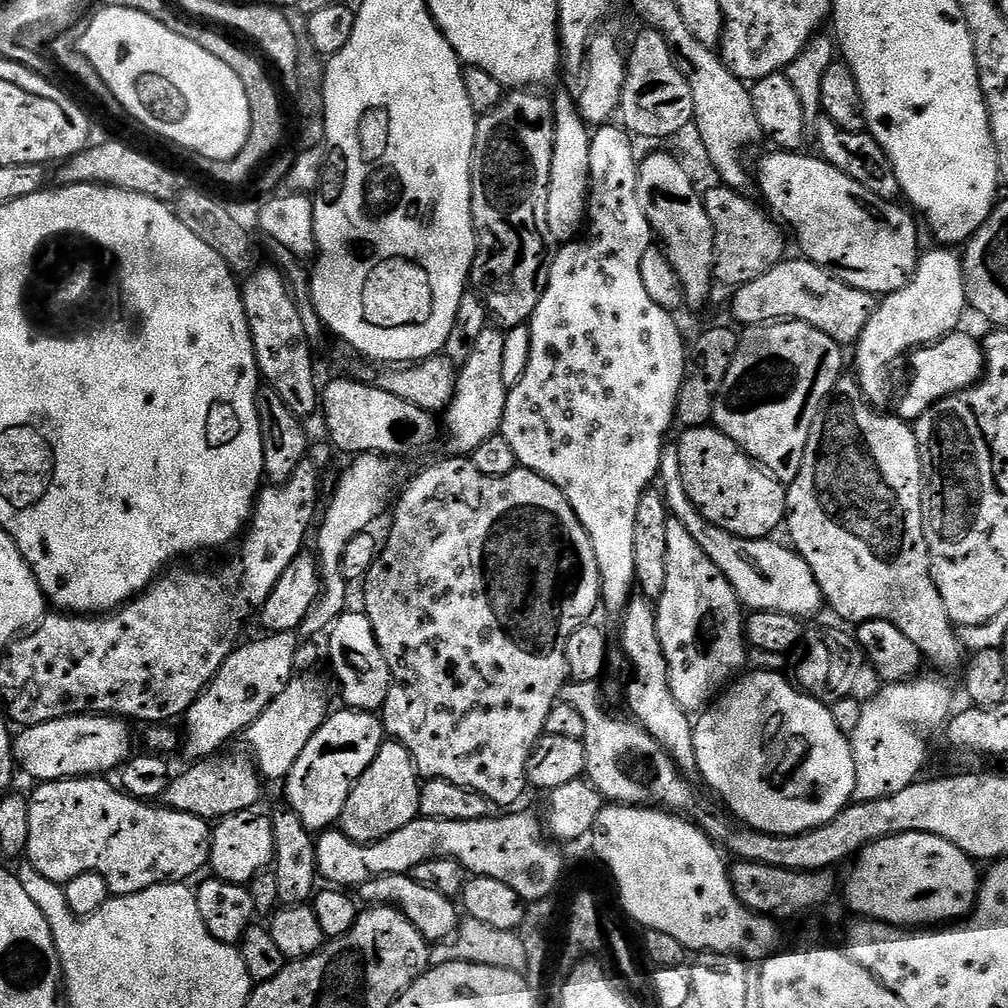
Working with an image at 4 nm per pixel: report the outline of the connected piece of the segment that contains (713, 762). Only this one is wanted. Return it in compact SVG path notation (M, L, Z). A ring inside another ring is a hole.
M752 670L749 676L741 675L731 686L725 687L723 691L715 697L713 703L707 705L707 707L699 713L692 733L694 734L696 767L699 775L704 775L705 782L728 803L729 810L740 819L737 821L743 822L749 829L758 832L769 832L772 836L797 836L803 832L820 828L826 822L830 822L834 819L843 808L853 803L856 775L854 774L852 745L849 737L845 736L838 730L838 726L835 725L831 707L801 692L799 687L797 687L789 677L788 681L787 678L783 676L784 674L785 673L780 670Z

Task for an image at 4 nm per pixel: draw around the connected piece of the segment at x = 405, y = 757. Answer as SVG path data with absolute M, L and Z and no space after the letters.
M385 739L378 754L374 754L374 762L366 766L362 778L350 790L350 798L342 806L339 831L359 844L372 844L394 834L394 830L402 830L402 826L420 816L421 787L422 780L416 774L412 756L397 740Z

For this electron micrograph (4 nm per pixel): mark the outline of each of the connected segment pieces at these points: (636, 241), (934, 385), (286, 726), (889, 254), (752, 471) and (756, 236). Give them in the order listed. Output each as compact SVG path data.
M609 122L597 127L591 133L590 146L590 178L588 179L588 211L586 213L586 235L571 242L565 243L560 253L553 255L548 269L548 284L544 287L542 298L534 310L530 321L532 333L528 336L528 365L520 376L517 384L513 383L508 390L506 414L502 434L510 447L514 449L517 465L537 472L546 478L558 490L562 490L564 497L570 502L578 522L586 530L590 538L590 546L594 546L594 558L598 558L600 571L600 599L603 607L609 608L617 614L623 613L628 607L628 601L634 595L636 588L636 567L634 566L634 517L638 514L638 502L645 492L653 487L654 481L660 475L660 459L666 447L664 439L668 431L674 428L676 419L676 403L680 387L684 381L684 366L686 363L686 340L676 325L676 316L666 311L650 294L646 294L646 286L642 282L642 254L654 244L654 229L646 218L646 210L642 210L642 202L638 202L638 155L632 149L633 141L623 127Z
M964 330L954 331L934 344L917 348L911 353L910 359L912 377L908 380L908 389L905 390L904 397L900 396L894 404L895 415L905 422L915 422L940 400L973 388L980 383L986 367L981 341L967 336Z
M312 678L291 680L286 690L282 690L282 694L278 694L278 698L274 698L270 706L266 706L266 710L262 710L258 719L246 729L249 744L247 747L265 781L280 782L288 777L294 762L298 762L298 754L306 750L306 742L310 742L310 738L324 725L324 721L330 715L328 696L324 693L323 682L308 679Z
M772 150L769 156L760 160L760 192L768 199L767 207L785 225L792 224L796 240L804 251L801 252L803 259L863 292L887 294L902 290L915 274L916 264L922 255L920 240L916 237L916 224L912 221L913 213L907 207L899 208L899 203L878 198L866 190L866 186L854 182L854 178L842 174L842 170L830 166L819 155L804 155Z
M715 427L685 428L679 433L680 469L690 502L714 526L735 536L762 540L786 520L786 488Z
M723 186L715 187L703 193L704 209L712 219L714 230L712 271L715 279L719 283L721 280L724 284L732 284L731 286L754 282L754 278L762 278L766 270L770 270L785 259L784 236L780 233L781 225L763 207L760 209L754 201L747 200L743 191Z

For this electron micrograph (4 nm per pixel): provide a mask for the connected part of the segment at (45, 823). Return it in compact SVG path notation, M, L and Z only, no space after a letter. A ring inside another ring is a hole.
M73 776L70 780L49 780L35 785L36 789L30 792L28 796L28 805L30 806L30 838L28 839L28 851L26 853L27 863L32 864L34 870L38 870L38 874L42 874L42 878L46 878L50 882L61 886L67 884L70 878L78 878L78 874L93 872L103 878L109 893L113 897L133 896L155 884L191 881L191 876L200 867L205 867L208 864L208 855L212 849L212 828L210 827L209 821L198 818L194 814L176 812L173 808L149 806L145 801L135 800L127 792L117 790L114 784L114 789L112 789L112 784L108 780L111 779L101 778L100 776Z

